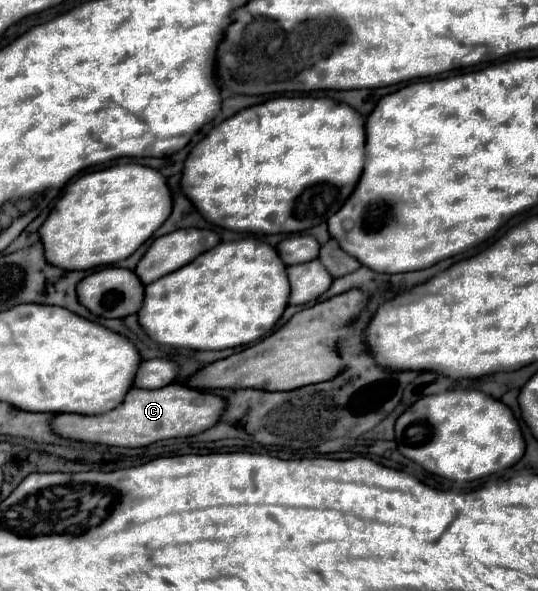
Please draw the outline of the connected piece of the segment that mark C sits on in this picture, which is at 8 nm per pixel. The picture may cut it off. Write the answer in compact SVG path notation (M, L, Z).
M171 383L161 389L133 389L123 405L115 407L103 415L77 415L77 413L63 413L57 415L53 421L55 433L69 439L79 439L87 443L103 443L109 447L147 447L161 439L175 439L175 437L191 437L199 435L205 429L217 425L227 409L223 397L191 389L183 383Z

